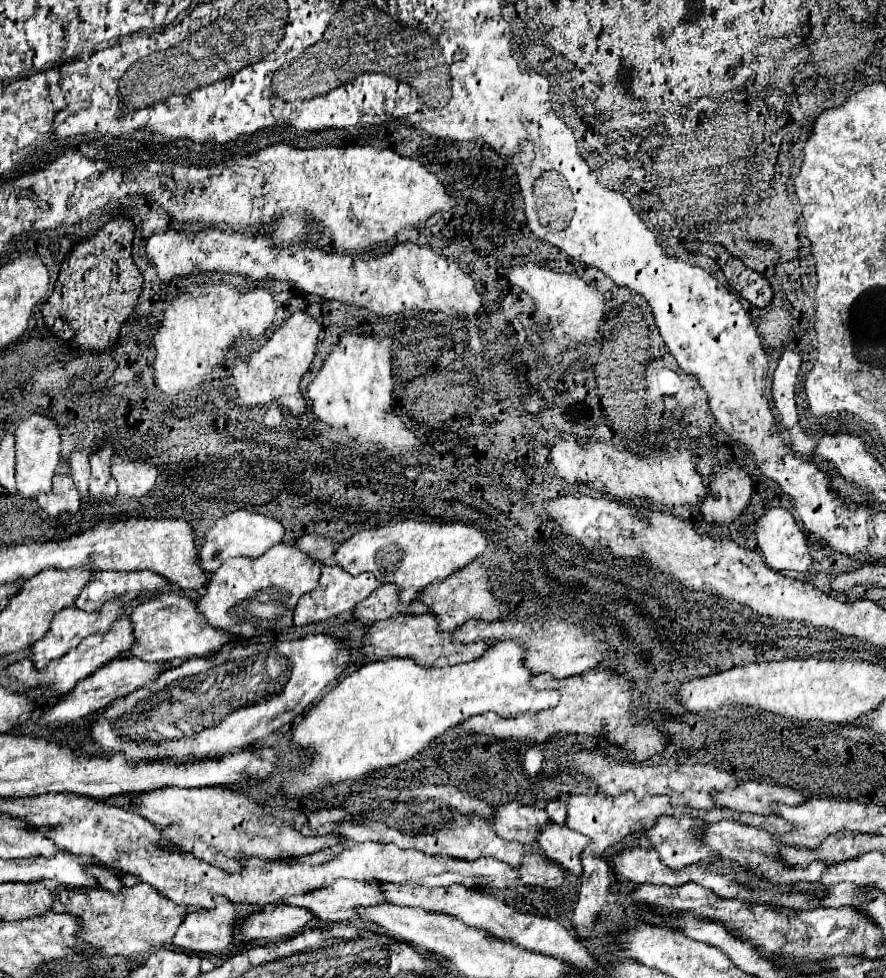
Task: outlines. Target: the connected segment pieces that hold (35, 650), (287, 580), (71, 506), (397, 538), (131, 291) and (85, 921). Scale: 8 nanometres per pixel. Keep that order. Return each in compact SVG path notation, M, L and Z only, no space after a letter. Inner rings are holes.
M108 601L104 603L104 607L100 611L94 611L94 613L86 613L78 607L66 607L62 611L58 611L50 623L50 629L46 633L46 637L42 637L40 641L36 641L32 645L32 653L30 653L30 661L34 661L34 667L36 669L44 669L44 665L48 665L50 661L54 659L60 659L64 653L68 653L70 649L74 649L84 637L92 635L92 633L104 633L110 629L110 625L120 617L124 615L128 609L128 605L124 605L122 601Z
M278 543L270 551L264 553L264 557L248 559L248 557L236 557L222 563L222 567L212 573L212 579L206 587L206 595L198 599L198 609L204 613L210 625L222 631L232 631L244 641L254 641L260 635L274 635L276 631L282 631L292 625L292 613L298 603L298 599L312 591L320 581L320 569L322 563L318 563L312 555L300 551L296 543Z
M56 475L52 491L50 493L40 493L38 503L52 517L56 517L64 511L76 513L78 507L80 507L80 495L78 495L78 489L76 489L72 477L70 475Z
M396 521L376 529L364 529L344 543L336 551L336 561L350 575L364 571L374 573L384 583L400 587L400 601L408 605L416 593L422 593L430 583L444 581L456 569L462 569L478 555L486 551L490 537L480 529L466 523L428 523L428 521Z
M114 217L100 229L100 235L78 243L62 263L54 293L42 305L42 313L48 329L68 341L72 349L110 351L118 339L120 327L142 291L142 273L130 255L132 237L134 221Z
M144 881L120 893L112 893L106 889L72 889L68 891L68 903L62 903L56 891L52 891L52 895L54 911L70 913L80 919L80 929L76 929L76 937L86 945L86 949L104 953L108 957L132 957L148 953L162 945L170 945L176 929L188 915L188 909L160 895Z

